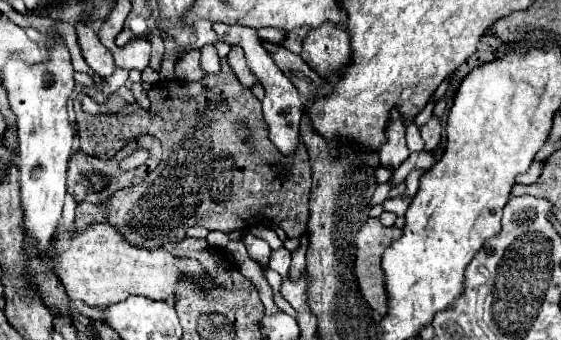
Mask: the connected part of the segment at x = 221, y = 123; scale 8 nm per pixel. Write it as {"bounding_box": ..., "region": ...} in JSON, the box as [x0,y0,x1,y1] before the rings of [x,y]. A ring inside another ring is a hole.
{"bounding_box":[74,59,312,249],"region":[[[222,59],[222,69],[220,69],[220,73],[216,73],[216,75],[206,75],[204,79],[200,79],[200,81],[196,81],[196,83],[180,83],[180,81],[158,81],[158,83],[162,83],[162,85],[156,85],[156,87],[152,87],[150,91],[148,91],[148,99],[150,99],[150,109],[142,109],[136,101],[134,103],[130,103],[130,105],[126,105],[124,109],[120,109],[118,113],[112,113],[112,115],[88,115],[88,113],[84,113],[82,109],[80,109],[80,103],[78,101],[74,101],[74,109],[76,109],[76,123],[78,123],[78,133],[80,133],[80,141],[82,141],[82,149],[84,151],[92,151],[92,135],[112,135],[112,137],[102,137],[102,143],[98,143],[100,147],[96,147],[96,151],[106,151],[106,153],[114,153],[116,151],[116,147],[120,145],[122,147],[122,143],[124,141],[132,141],[132,139],[136,139],[136,137],[140,137],[140,135],[158,135],[158,141],[166,141],[166,149],[168,149],[168,161],[162,161],[150,175],[146,175],[144,177],[144,181],[142,183],[138,183],[138,185],[134,185],[134,187],[128,187],[128,189],[122,189],[122,191],[116,191],[110,199],[106,199],[106,201],[102,201],[102,203],[78,203],[78,207],[76,207],[76,231],[80,233],[80,231],[84,231],[84,229],[88,229],[92,223],[108,223],[108,225],[112,225],[112,227],[116,227],[118,229],[118,233],[130,243],[130,245],[134,245],[134,247],[140,247],[140,249],[160,249],[162,245],[166,245],[166,243],[178,243],[178,241],[182,241],[184,237],[186,237],[186,229],[188,227],[194,227],[194,225],[202,225],[202,227],[206,227],[206,229],[218,229],[218,231],[224,231],[224,233],[232,233],[232,231],[242,231],[242,229],[252,229],[254,225],[258,225],[258,223],[262,223],[262,221],[270,221],[270,223],[278,223],[278,225],[282,225],[282,229],[286,231],[286,235],[288,237],[300,237],[304,231],[306,231],[306,223],[308,223],[308,193],[310,193],[310,183],[312,183],[312,171],[310,171],[310,165],[308,165],[308,153],[306,153],[306,149],[304,149],[304,145],[300,143],[298,145],[298,151],[294,153],[294,159],[290,159],[292,163],[290,163],[290,175],[286,175],[284,179],[278,179],[278,175],[274,175],[274,171],[270,169],[270,165],[286,165],[288,161],[286,161],[286,157],[278,151],[278,147],[268,139],[268,125],[266,125],[266,121],[264,121],[264,117],[262,117],[262,105],[260,105],[260,101],[252,95],[252,91],[248,89],[248,87],[244,87],[238,79],[236,79],[236,75],[228,69],[228,63]],[[238,123],[244,123],[248,129],[250,129],[250,145],[248,143],[242,143],[242,139],[238,139],[238,135],[236,135],[236,127],[238,127]]]}

